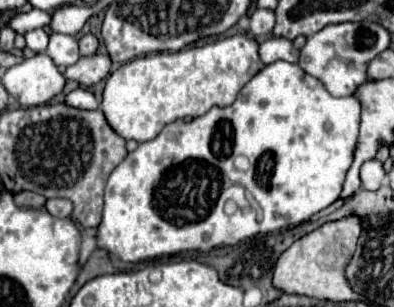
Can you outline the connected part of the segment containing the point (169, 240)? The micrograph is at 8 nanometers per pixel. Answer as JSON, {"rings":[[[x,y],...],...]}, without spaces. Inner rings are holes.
{"rings":[[[279,60],[265,66],[243,86],[231,106],[215,106],[191,122],[175,120],[157,138],[139,144],[135,152],[127,154],[105,186],[97,248],[123,262],[143,262],[187,250],[211,252],[235,246],[257,234],[307,222],[341,196],[345,172],[353,162],[359,136],[359,110],[361,106],[355,96],[331,96],[317,78],[303,72],[297,64]]]}

